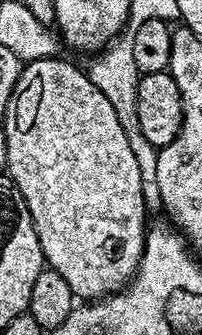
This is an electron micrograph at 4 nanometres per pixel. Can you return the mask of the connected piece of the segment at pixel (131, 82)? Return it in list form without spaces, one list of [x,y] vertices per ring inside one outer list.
[[[122,33],[115,38],[104,50],[100,50],[87,66],[87,74],[94,86],[97,87],[106,99],[113,106],[113,111],[120,120],[122,131],[125,132],[125,139],[137,158],[137,171],[141,171],[141,191],[143,201],[148,210],[155,211],[162,206],[161,191],[157,188],[157,155],[159,150],[149,143],[148,139],[141,132],[141,123],[138,122],[136,101],[137,87],[139,86],[140,71],[139,65],[134,62],[133,39],[130,35]]]

